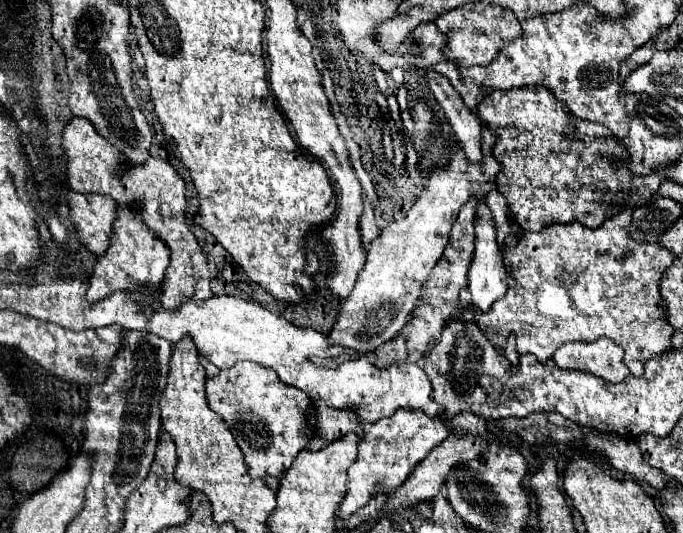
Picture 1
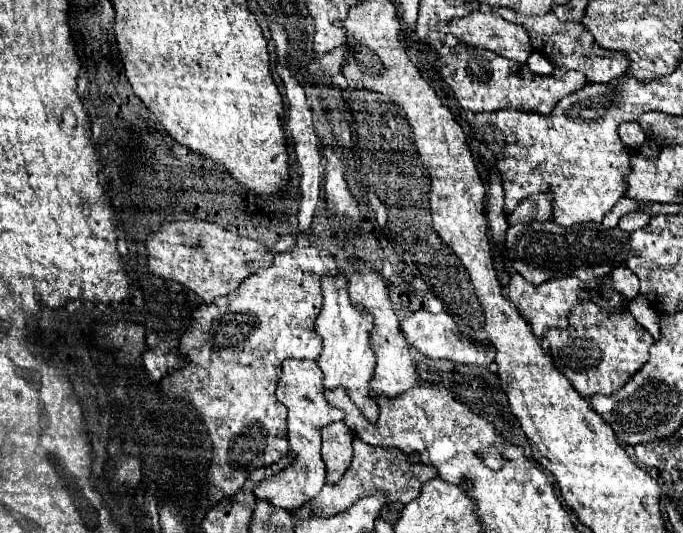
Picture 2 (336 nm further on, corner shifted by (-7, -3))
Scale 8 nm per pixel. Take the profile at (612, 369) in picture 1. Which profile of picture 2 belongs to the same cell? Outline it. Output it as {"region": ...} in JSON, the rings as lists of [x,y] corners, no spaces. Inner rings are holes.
{"region":[[[592,303],[576,305],[570,315],[570,327],[564,331],[550,329],[546,333],[546,341],[556,369],[570,379],[572,387],[582,397],[616,393],[638,369],[646,365],[648,349],[654,343],[652,335],[638,325],[628,311],[610,315]]]}

